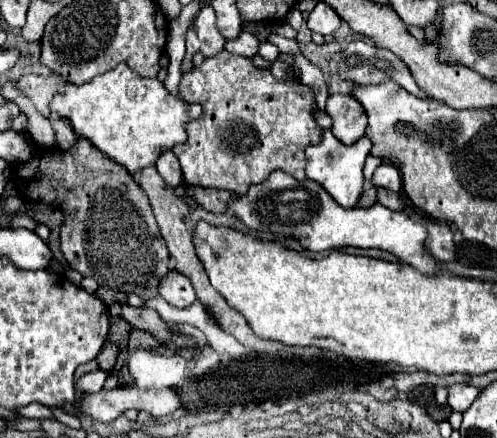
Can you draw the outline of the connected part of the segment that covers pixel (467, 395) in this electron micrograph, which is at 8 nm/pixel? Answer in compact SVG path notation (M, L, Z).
M455 384L453 388L449 388L449 406L457 412L465 412L465 408L469 408L469 404L473 404L473 400L479 396L479 390L467 384Z

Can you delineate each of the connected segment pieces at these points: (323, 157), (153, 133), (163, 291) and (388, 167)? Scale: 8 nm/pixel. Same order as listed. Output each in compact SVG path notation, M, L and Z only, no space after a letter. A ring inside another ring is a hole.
M323 130L321 144L305 148L307 178L321 184L337 204L345 208L353 208L363 192L363 164L365 158L369 156L369 150L371 150L371 140L367 136L363 136L351 146L345 146L331 134L331 130Z
M119 64L81 86L65 84L65 94L55 94L51 110L67 118L77 134L91 140L93 146L125 166L131 174L153 166L175 144L187 142L187 122L201 116L199 104L189 104L169 94L159 78L141 78L127 64Z
M171 270L165 278L161 278L159 294L175 308L187 308L197 300L191 282L175 270Z
M381 164L373 174L373 184L391 192L401 192L401 176L393 164Z

